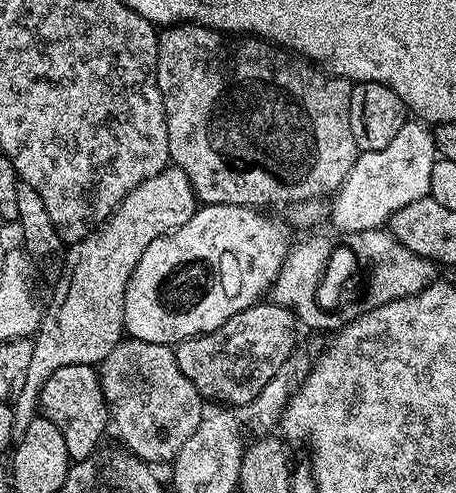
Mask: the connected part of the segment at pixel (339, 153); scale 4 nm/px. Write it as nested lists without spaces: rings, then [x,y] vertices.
[[[176,23],[167,25],[158,32],[157,45],[157,86],[163,98],[163,108],[167,118],[169,133],[170,162],[183,170],[195,190],[200,204],[220,203],[238,207],[266,208],[266,203],[297,204],[315,201],[328,192],[336,192],[353,169],[355,158],[361,153],[357,141],[353,141],[353,125],[349,125],[349,105],[351,104],[352,80],[332,75],[316,64],[298,56],[294,51],[278,46],[258,37],[240,37],[235,33],[214,31],[199,23]]]

